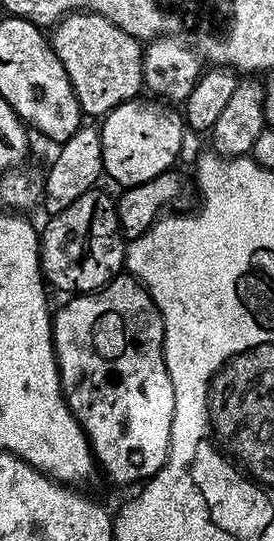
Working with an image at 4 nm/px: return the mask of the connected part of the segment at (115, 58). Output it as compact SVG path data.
M77 17L61 29L61 41L53 49L61 49L59 60L65 57L61 65L69 77L71 87L81 104L82 114L104 119L128 101L138 100L142 96L144 81L142 63L142 42L137 37L125 37L117 33L113 25L97 21L97 17Z

